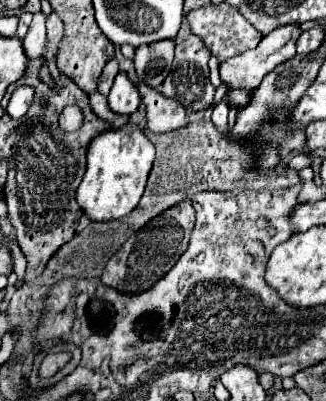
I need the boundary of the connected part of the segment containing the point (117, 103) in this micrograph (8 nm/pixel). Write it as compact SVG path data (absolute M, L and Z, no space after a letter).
M120 72L112 84L108 106L114 114L134 114L140 106L140 94L124 72Z

